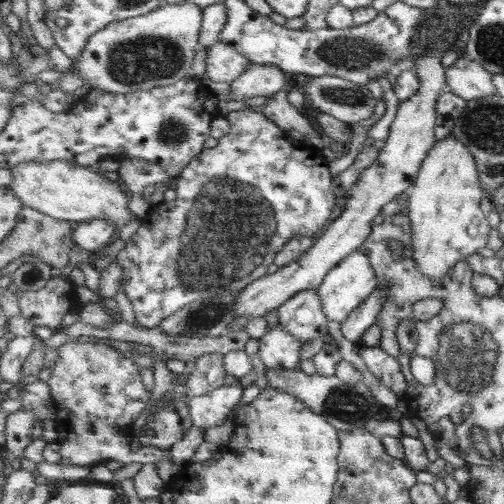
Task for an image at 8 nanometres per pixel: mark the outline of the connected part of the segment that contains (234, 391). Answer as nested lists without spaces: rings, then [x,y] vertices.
[[[231,381],[222,387],[212,390],[210,394],[190,398],[188,405],[193,424],[206,429],[211,426],[221,426],[235,413],[237,404],[243,398],[244,388]]]

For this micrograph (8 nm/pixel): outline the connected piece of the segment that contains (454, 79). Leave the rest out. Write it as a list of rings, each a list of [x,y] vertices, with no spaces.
[[[459,55],[446,70],[449,90],[467,101],[497,95],[493,75],[479,62],[465,55]]]

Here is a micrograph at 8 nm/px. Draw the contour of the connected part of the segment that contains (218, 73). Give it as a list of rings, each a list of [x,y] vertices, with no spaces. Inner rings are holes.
[[[217,42],[208,49],[206,73],[210,80],[231,84],[236,81],[252,63],[231,43]]]

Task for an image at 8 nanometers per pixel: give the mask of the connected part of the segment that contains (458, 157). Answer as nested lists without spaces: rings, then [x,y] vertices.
[[[451,135],[435,143],[409,193],[407,213],[411,219],[414,259],[425,276],[439,281],[463,258],[487,246],[492,227],[481,210],[481,200],[488,194],[481,186],[476,160],[457,137]]]

